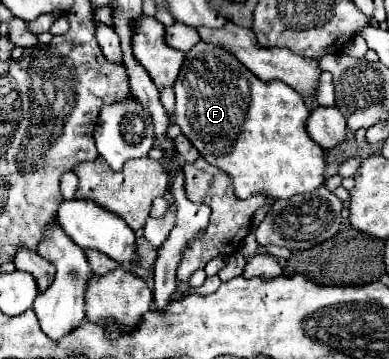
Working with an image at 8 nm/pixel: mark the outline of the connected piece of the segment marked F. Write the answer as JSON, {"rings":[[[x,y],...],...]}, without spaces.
{"rings":[[[201,40],[185,54],[173,90],[177,96],[177,126],[211,166],[233,178],[237,198],[255,194],[265,194],[273,200],[291,198],[311,192],[325,182],[327,160],[323,148],[305,130],[311,110],[287,84],[259,80],[231,52]]]}

